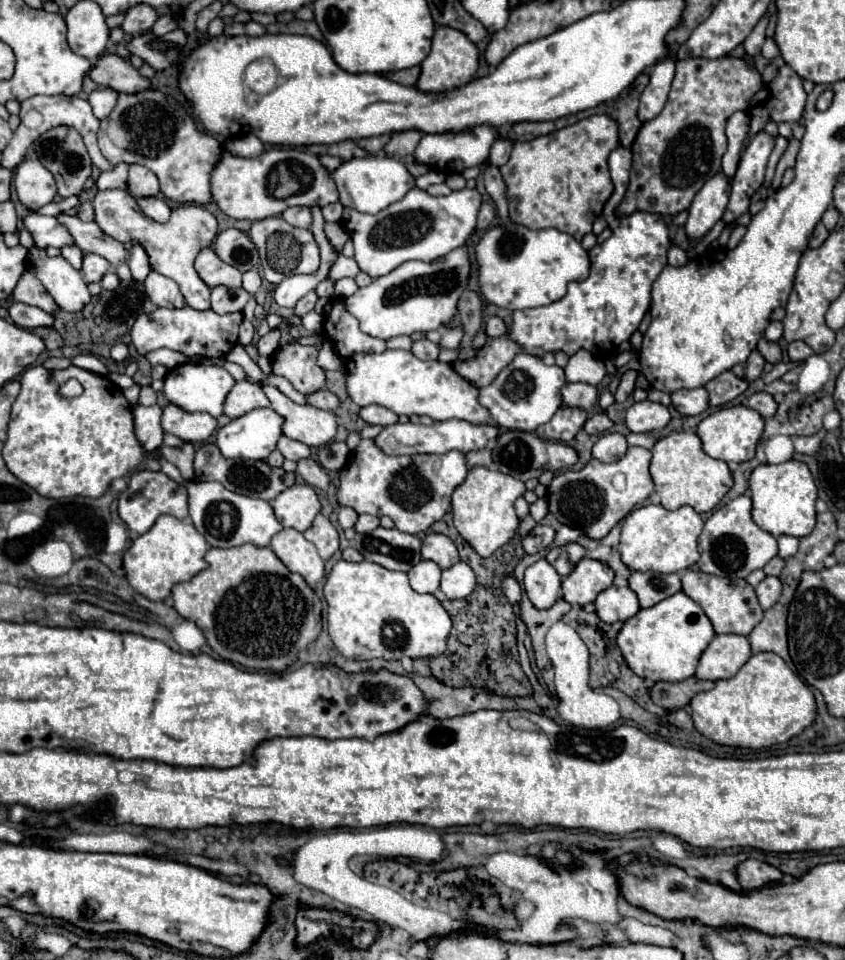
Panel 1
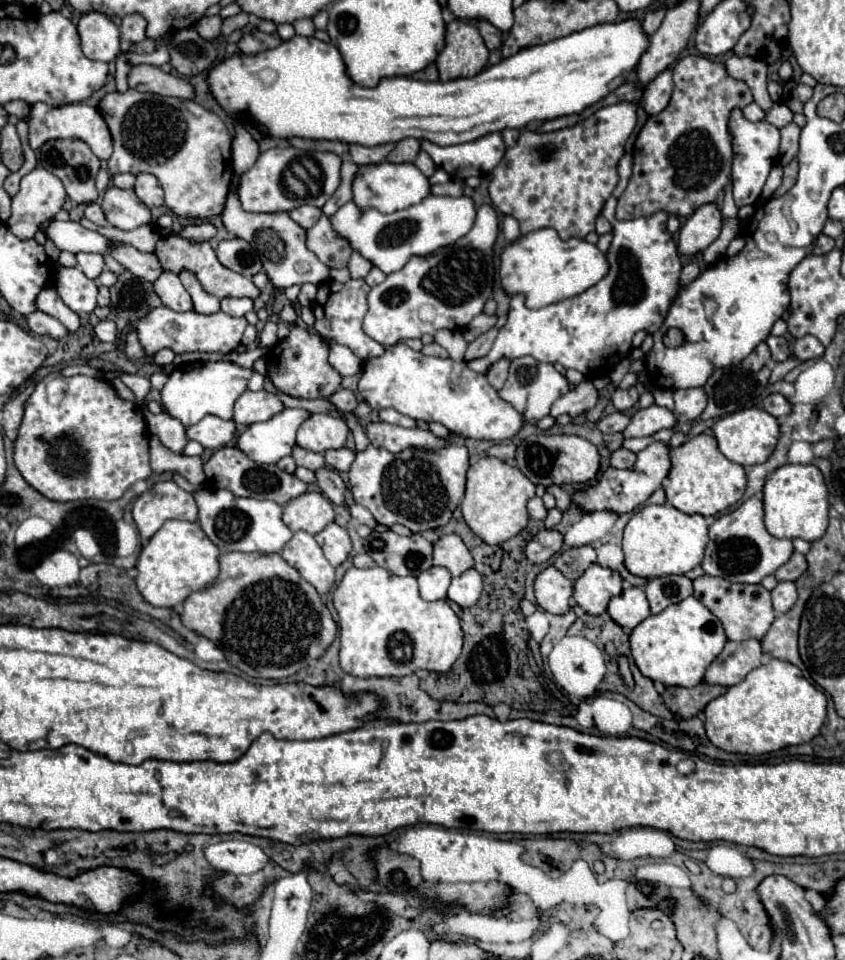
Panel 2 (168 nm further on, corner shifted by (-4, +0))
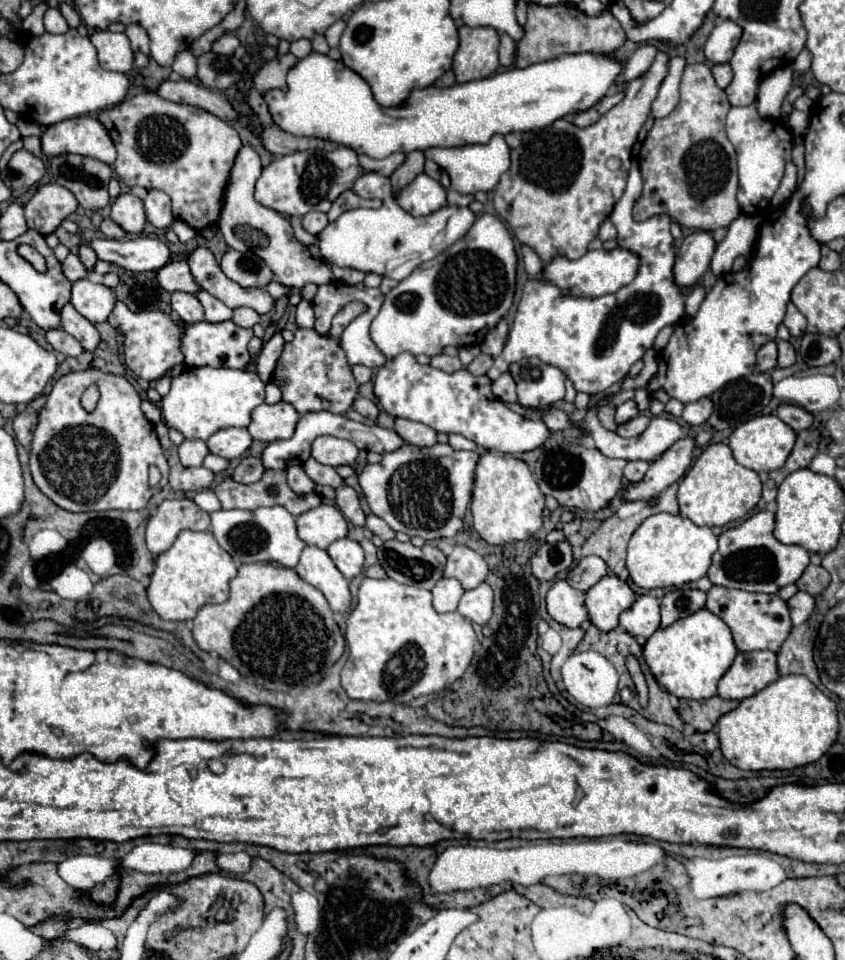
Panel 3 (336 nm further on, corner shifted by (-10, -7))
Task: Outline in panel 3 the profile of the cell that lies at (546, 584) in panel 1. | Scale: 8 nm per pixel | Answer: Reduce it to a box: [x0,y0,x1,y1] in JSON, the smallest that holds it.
[547,580,587,628]

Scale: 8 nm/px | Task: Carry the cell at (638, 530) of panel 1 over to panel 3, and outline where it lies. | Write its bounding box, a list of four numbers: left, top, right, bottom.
[627,514,717,590]

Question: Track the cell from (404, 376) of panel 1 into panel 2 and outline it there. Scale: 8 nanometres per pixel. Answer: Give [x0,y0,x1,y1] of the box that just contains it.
[359,345,521,441]

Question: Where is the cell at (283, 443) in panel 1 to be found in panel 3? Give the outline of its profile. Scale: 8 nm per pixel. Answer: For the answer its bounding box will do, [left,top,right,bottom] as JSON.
[303,458,345,488]

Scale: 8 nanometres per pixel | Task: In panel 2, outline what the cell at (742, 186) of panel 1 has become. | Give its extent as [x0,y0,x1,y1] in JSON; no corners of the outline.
[729,111,779,205]

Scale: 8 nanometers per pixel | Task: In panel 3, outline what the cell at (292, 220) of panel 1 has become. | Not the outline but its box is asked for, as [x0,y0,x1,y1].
[303,212,327,234]

